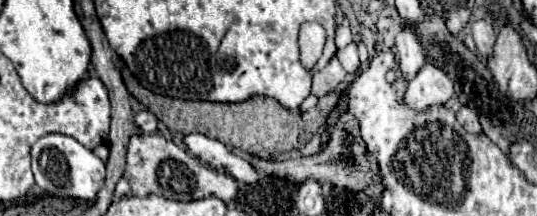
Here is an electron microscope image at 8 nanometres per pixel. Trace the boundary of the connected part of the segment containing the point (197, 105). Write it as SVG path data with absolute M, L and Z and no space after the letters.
M123 65L121 73L123 73L123 81L125 81L129 93L139 103L143 103L149 111L153 111L159 117L159 121L163 121L169 127L171 133L183 133L183 135L201 133L201 135L207 135L211 139L225 143L227 147L243 149L243 151L257 155L261 159L269 159L269 157L285 153L285 151L301 149L317 133L317 129L325 123L329 111L337 103L337 95L329 93L309 113L299 115L299 113L293 113L289 109L283 109L283 117L281 117L281 105L269 97L255 95L255 97L245 99L241 103L211 103L211 101L171 99L167 95L151 93L143 85L139 85L139 81L131 75L131 71L125 65Z

